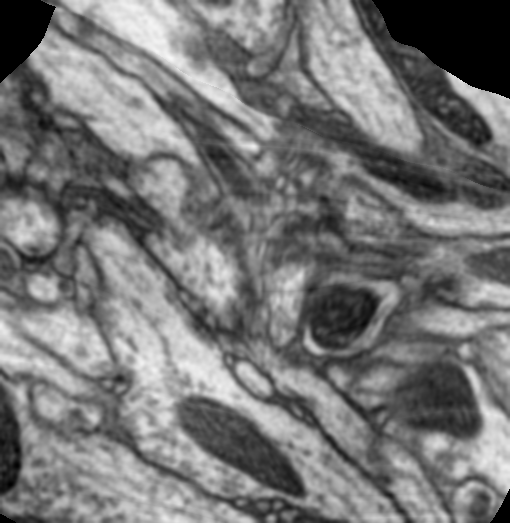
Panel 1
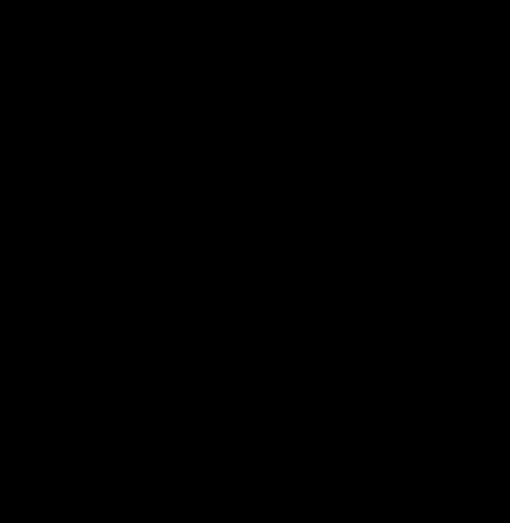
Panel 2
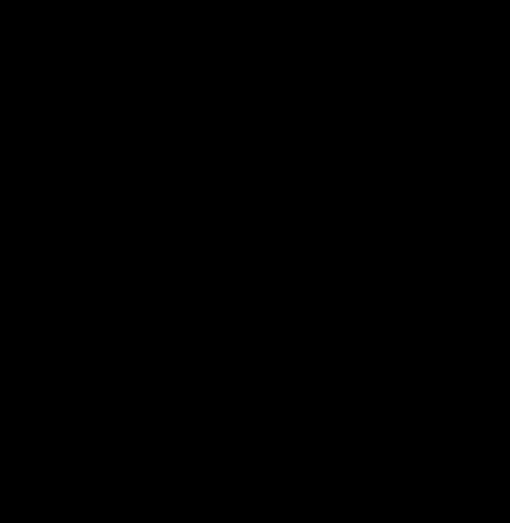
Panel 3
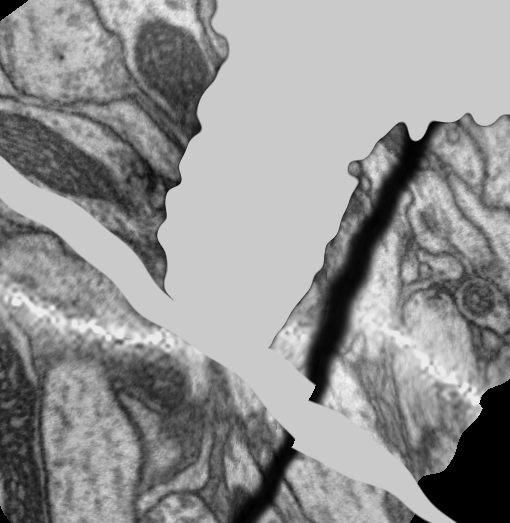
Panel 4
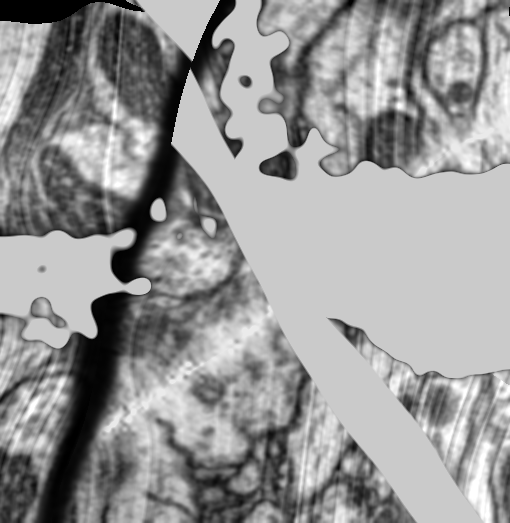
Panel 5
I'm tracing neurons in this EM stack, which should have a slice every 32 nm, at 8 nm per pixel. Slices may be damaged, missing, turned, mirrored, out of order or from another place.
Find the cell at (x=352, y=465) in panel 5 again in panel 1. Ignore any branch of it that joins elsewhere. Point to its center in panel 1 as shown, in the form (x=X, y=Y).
(x=87, y=283)

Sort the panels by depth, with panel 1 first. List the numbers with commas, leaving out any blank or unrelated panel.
1, 4, 5

